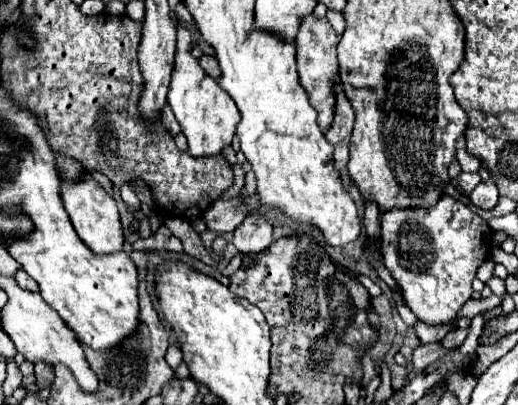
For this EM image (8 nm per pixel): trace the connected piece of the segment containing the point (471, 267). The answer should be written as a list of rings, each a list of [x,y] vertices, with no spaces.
[[[443,194],[439,202],[431,208],[397,208],[381,216],[381,252],[385,268],[391,272],[399,284],[407,306],[413,314],[425,324],[447,324],[457,318],[459,308],[471,298],[471,282],[477,274],[477,268],[489,258],[493,246],[493,230],[489,224],[475,214],[467,204],[455,200],[449,194]]]

